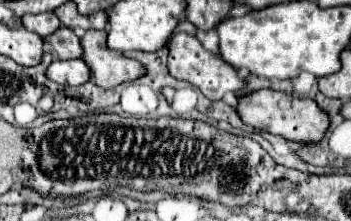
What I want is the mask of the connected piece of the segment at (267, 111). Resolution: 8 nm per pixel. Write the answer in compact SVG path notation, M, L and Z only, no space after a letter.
M261 89L261 91L247 93L247 95L239 95L235 111L241 117L241 121L251 125L253 129L281 135L291 141L317 143L323 137L325 129L329 127L329 119L325 117L323 111L319 111L315 101L299 99L299 97L293 97L281 91L271 91L271 89Z

